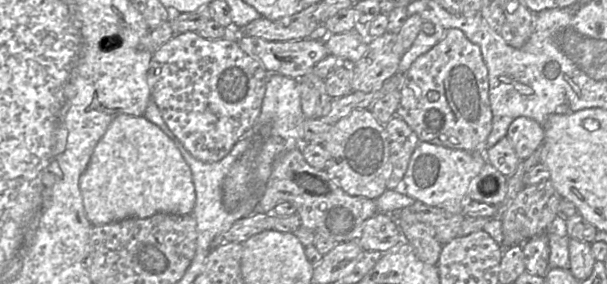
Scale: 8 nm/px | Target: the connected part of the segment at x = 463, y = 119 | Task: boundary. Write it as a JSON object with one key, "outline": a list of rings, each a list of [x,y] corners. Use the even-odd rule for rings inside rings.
{"outline":[[[455,28],[448,30],[443,40],[441,40],[428,52],[419,56],[412,63],[407,72],[405,72],[402,76],[402,85],[400,87],[400,93],[401,93],[401,100],[398,105],[396,115],[401,117],[409,125],[409,127],[416,133],[420,141],[441,145],[447,148],[461,149],[469,152],[485,153],[485,151],[487,150],[486,142],[492,130],[492,122],[493,122],[493,115],[489,101],[488,69],[483,60],[479,46],[472,43],[461,30]],[[433,90],[439,93],[439,98],[436,101],[432,101],[428,98],[428,93]]]}

